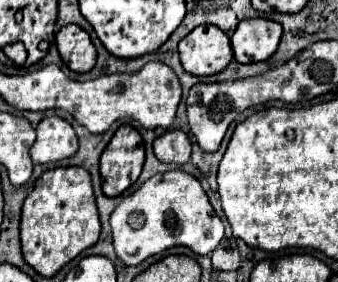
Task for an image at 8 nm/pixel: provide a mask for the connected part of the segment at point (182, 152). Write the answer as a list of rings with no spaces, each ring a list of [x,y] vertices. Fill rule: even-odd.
[[[169,130],[155,138],[153,150],[165,164],[185,164],[191,156],[191,142],[183,130]]]

